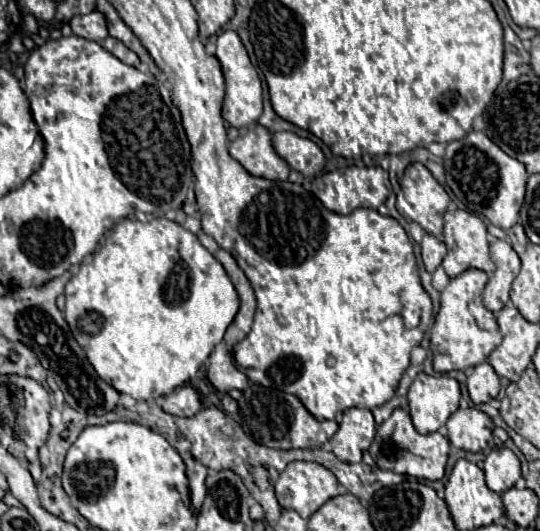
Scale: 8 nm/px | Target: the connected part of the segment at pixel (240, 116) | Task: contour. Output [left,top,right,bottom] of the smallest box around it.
[216,30,262,128]

